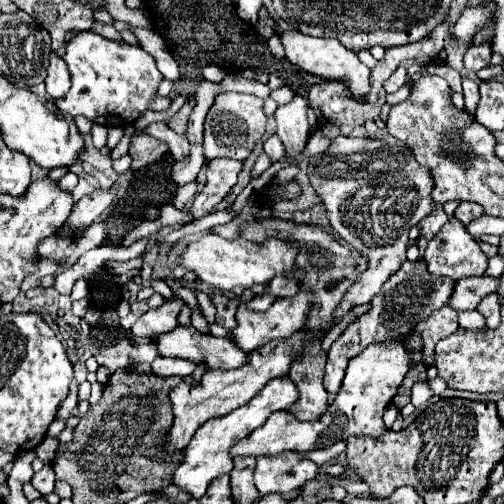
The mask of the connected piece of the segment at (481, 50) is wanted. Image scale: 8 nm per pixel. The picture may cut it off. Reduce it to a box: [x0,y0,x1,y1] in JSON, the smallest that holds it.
[463,42,491,72]

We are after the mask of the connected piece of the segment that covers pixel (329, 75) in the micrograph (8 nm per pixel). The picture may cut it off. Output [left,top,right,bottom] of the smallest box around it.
[279,30,369,96]

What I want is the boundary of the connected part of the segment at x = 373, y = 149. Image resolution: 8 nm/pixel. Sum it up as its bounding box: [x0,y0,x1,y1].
[309,136,435,324]

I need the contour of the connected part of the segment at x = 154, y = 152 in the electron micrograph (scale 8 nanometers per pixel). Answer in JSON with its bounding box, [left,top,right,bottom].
[129,134,167,170]

